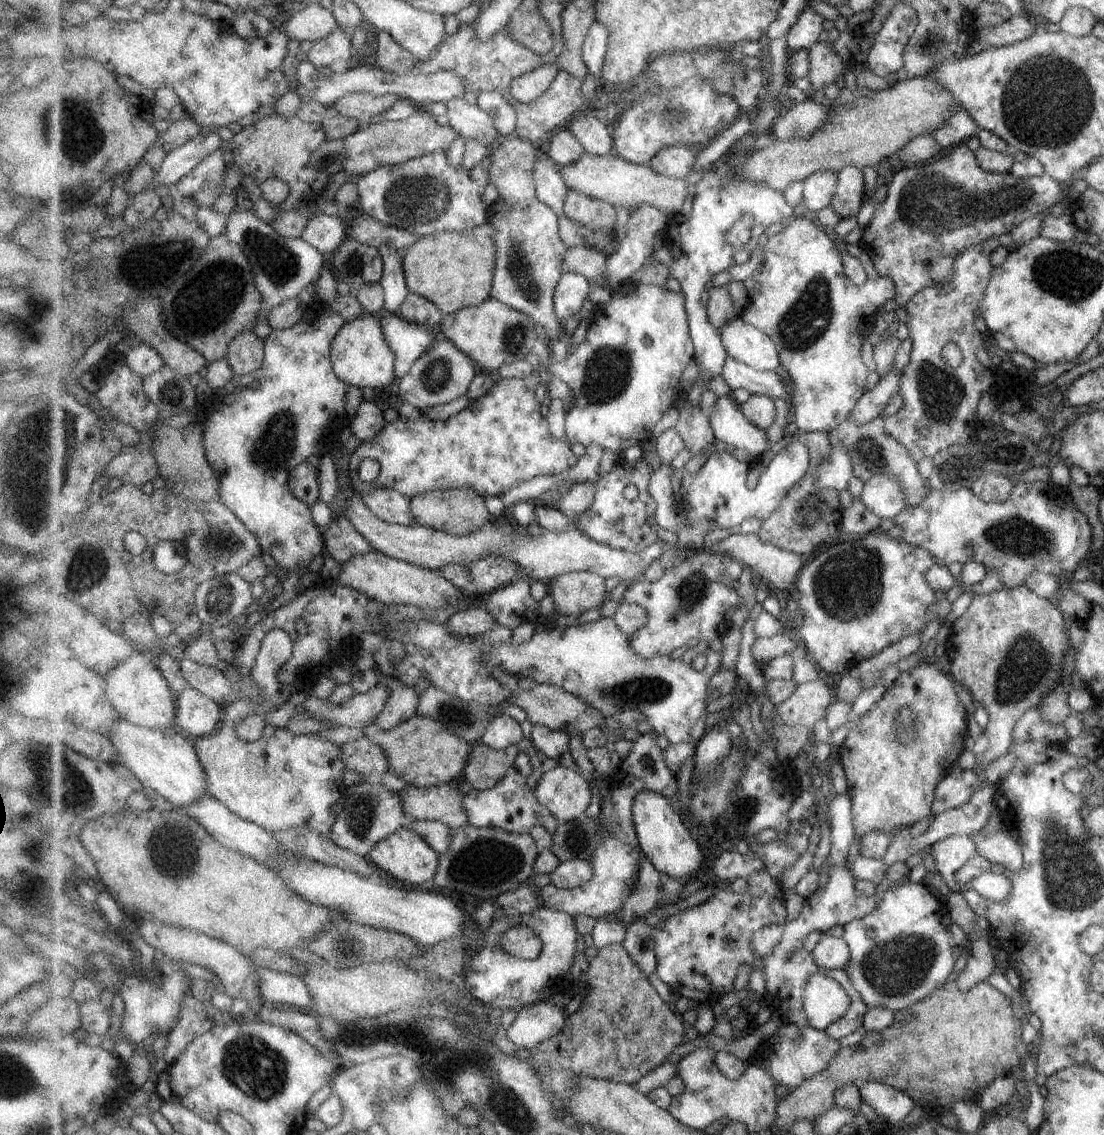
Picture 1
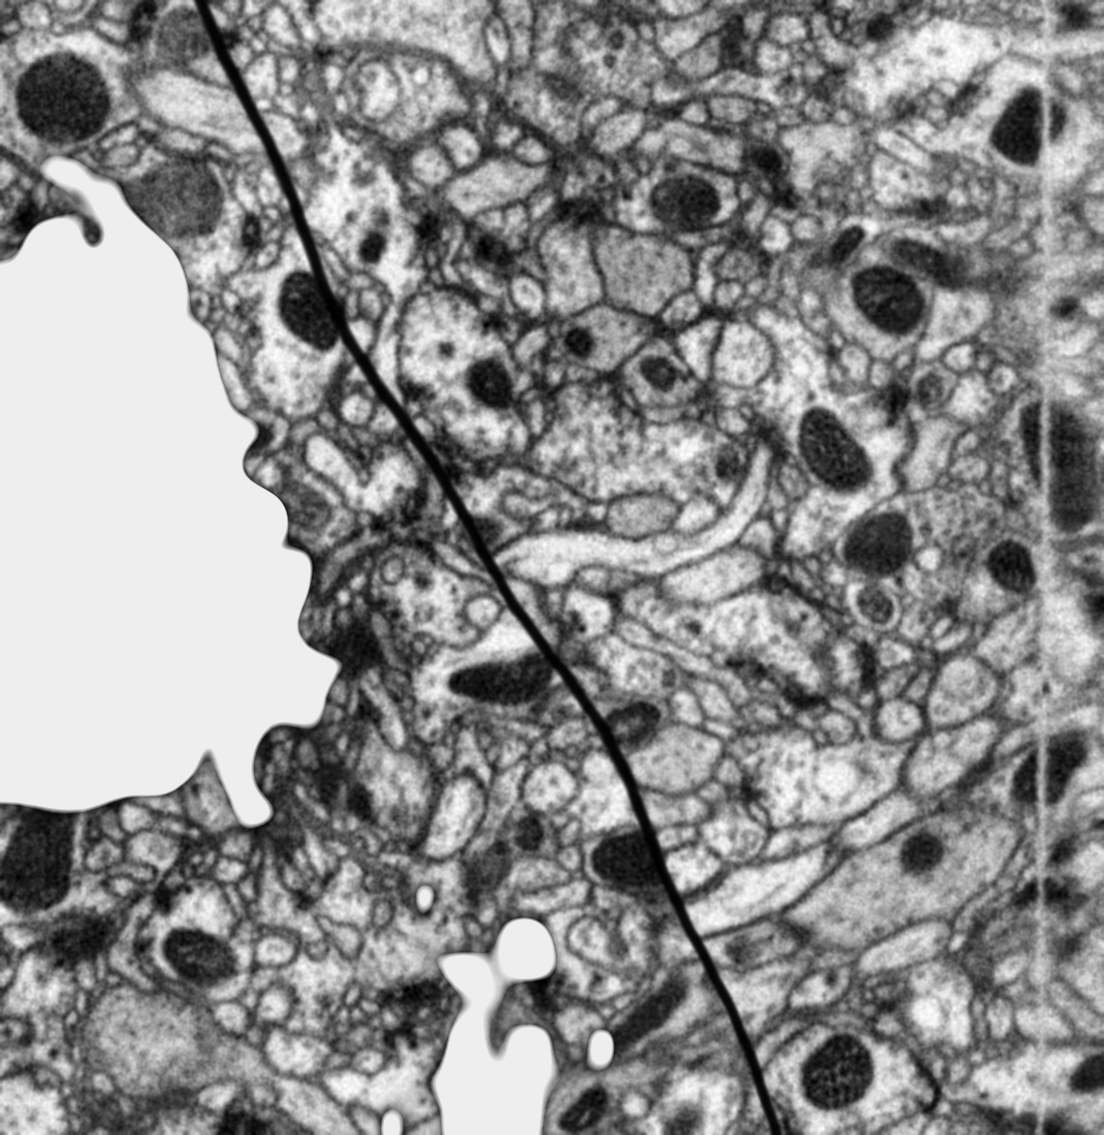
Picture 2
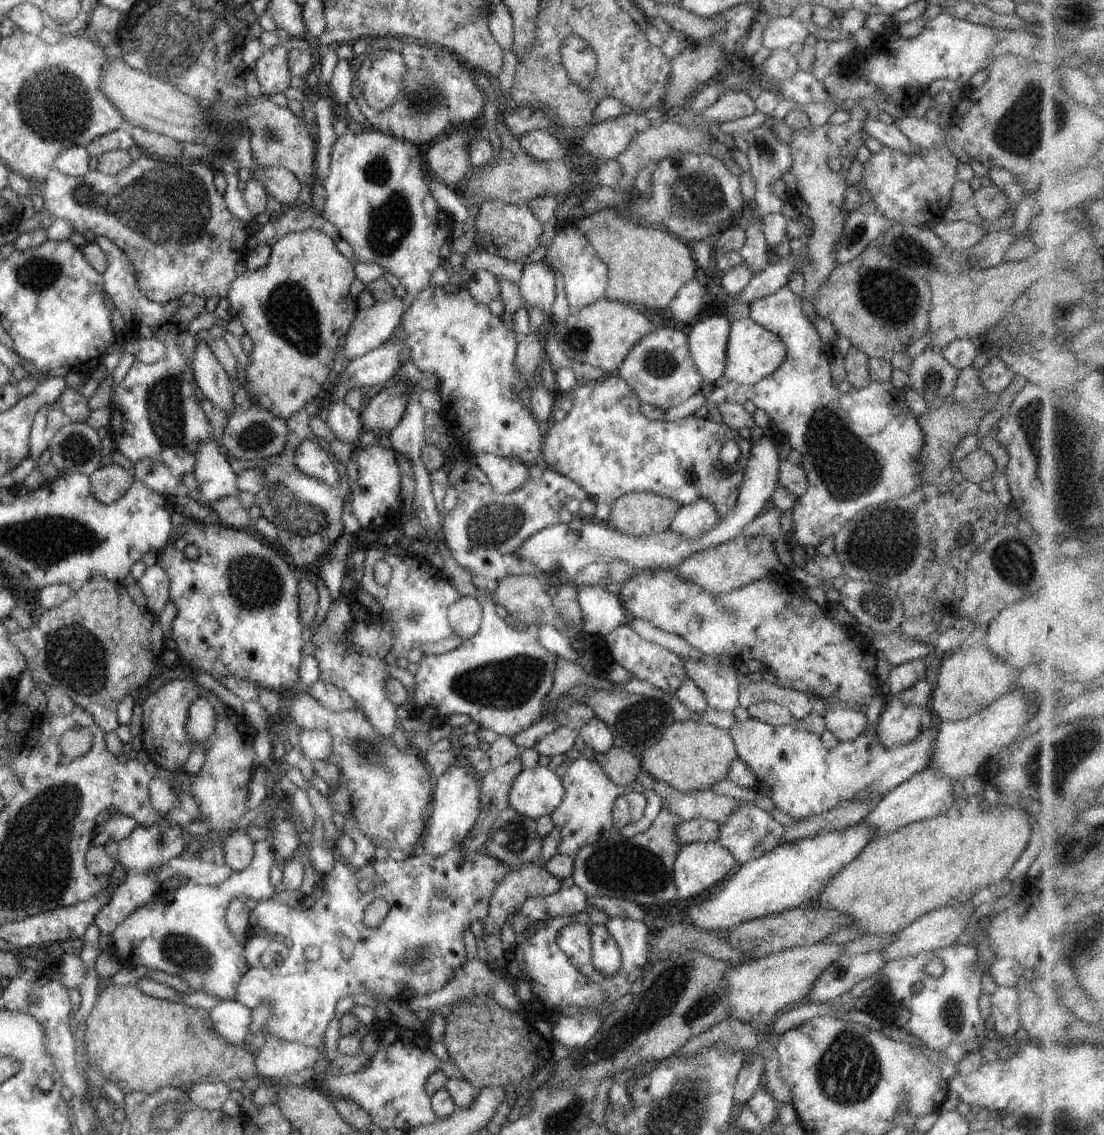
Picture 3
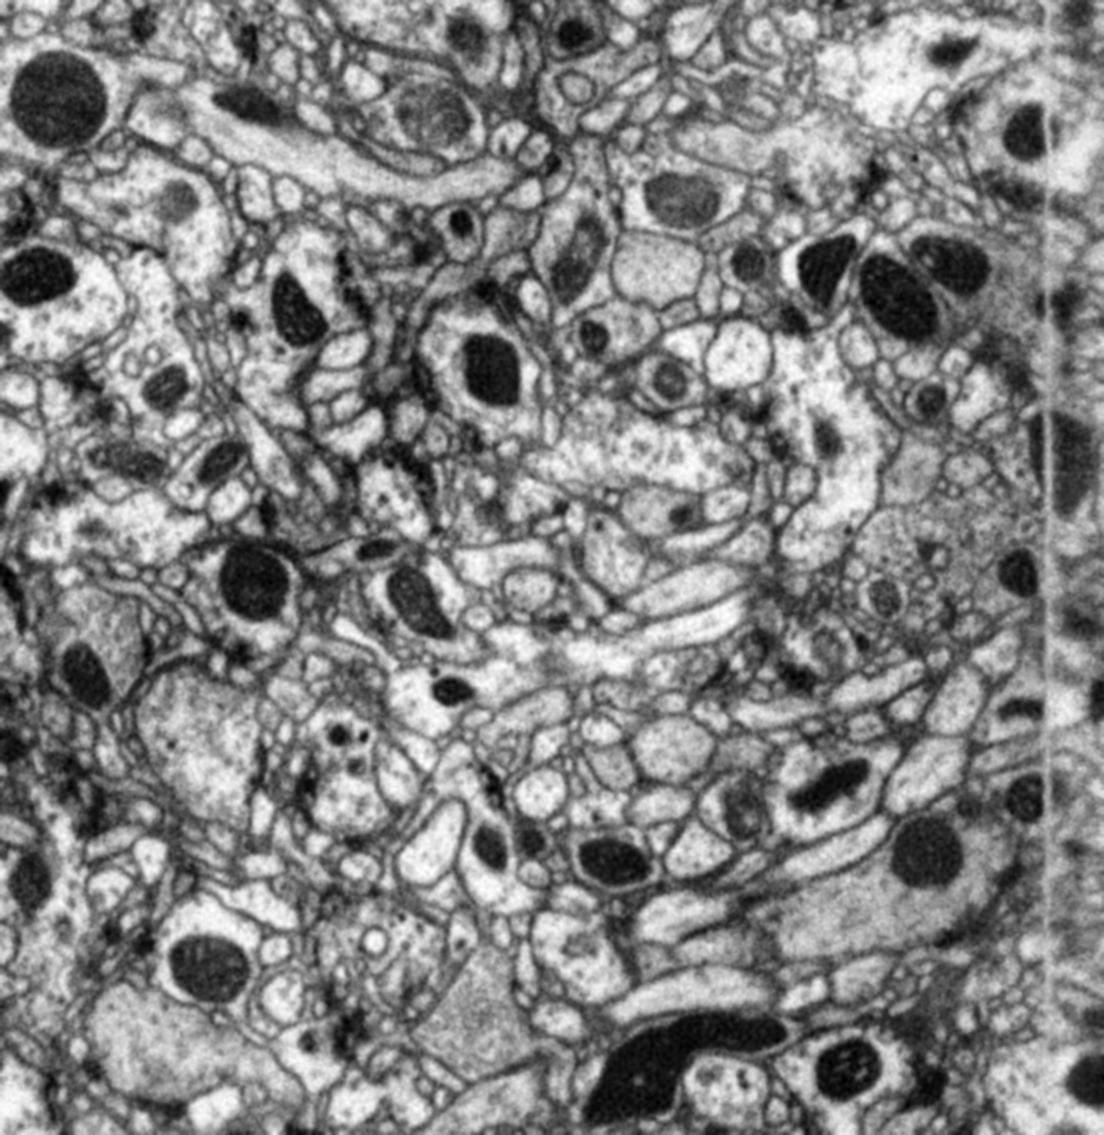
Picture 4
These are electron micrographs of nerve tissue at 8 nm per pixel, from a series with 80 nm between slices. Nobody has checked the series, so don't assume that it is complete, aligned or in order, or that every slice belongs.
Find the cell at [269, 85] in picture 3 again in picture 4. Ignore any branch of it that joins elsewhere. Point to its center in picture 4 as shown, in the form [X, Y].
[282, 61]

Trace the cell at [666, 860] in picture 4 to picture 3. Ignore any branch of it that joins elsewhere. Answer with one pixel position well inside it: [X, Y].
[697, 866]

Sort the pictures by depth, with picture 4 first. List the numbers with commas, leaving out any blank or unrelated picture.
4, 1, 2, 3

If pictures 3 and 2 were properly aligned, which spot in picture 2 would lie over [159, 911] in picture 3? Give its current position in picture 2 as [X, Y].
[162, 909]

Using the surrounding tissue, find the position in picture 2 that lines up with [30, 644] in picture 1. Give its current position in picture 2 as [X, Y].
[1069, 646]

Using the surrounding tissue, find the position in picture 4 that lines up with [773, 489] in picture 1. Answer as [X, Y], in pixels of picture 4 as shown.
[330, 489]

